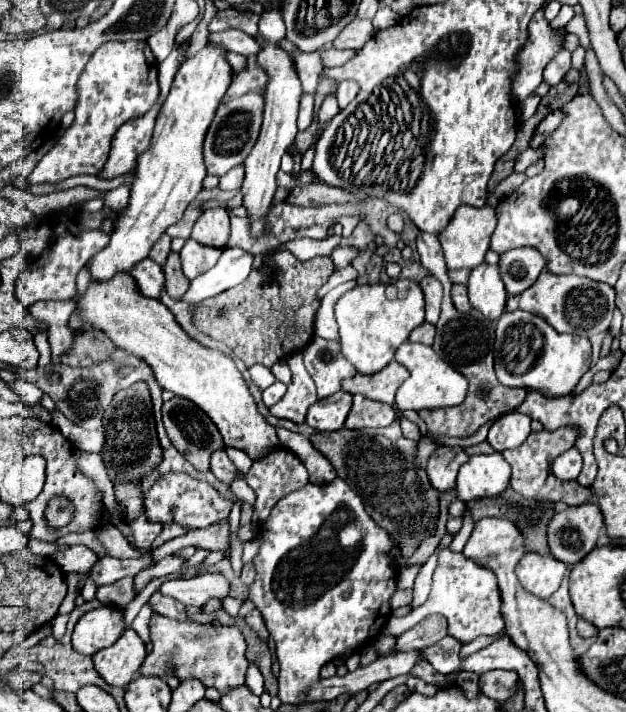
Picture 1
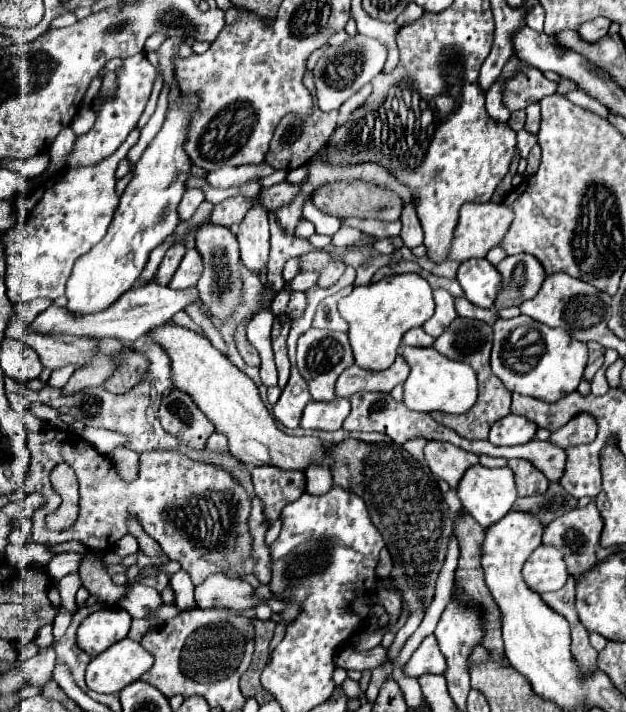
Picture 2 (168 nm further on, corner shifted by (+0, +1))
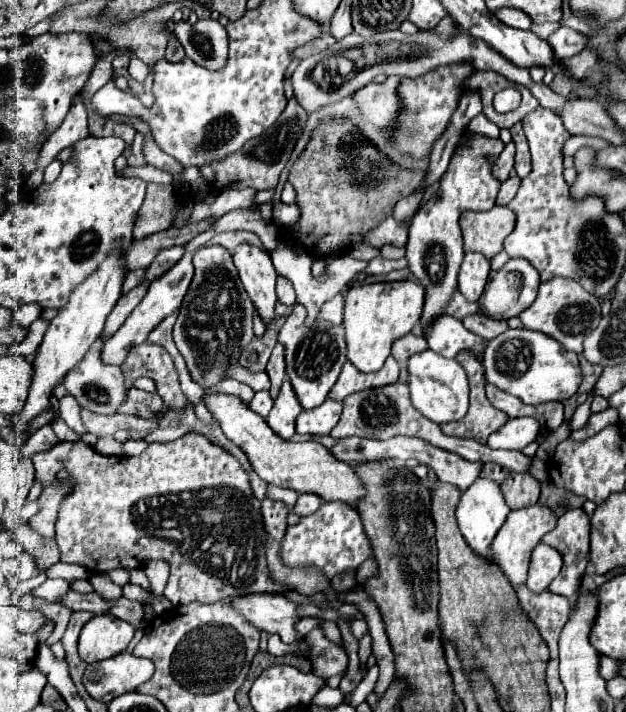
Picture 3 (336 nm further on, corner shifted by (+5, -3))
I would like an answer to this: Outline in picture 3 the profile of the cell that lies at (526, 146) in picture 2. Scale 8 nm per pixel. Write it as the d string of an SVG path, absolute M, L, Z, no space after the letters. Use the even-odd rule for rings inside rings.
M509 143L509 145L505 145L505 149L497 157L497 161L493 163L493 173L497 173L497 177L501 177L501 181L505 181L509 177L509 171L513 169L513 161L515 161L515 143Z

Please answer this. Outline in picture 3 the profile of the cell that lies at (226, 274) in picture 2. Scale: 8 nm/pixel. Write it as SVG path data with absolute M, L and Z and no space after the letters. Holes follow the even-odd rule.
M201 247L195 257L195 277L179 309L173 327L173 339L183 355L189 375L201 389L211 389L227 379L227 369L239 363L241 351L253 339L253 303L243 291L243 283L235 271L231 253L221 247Z

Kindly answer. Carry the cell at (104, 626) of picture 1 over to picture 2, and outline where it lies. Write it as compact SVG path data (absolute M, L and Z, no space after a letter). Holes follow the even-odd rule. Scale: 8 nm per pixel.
M104 607L100 611L94 611L78 627L78 647L94 657L116 641L124 639L130 631L130 621L132 617L128 615L128 611L120 611L120 607Z

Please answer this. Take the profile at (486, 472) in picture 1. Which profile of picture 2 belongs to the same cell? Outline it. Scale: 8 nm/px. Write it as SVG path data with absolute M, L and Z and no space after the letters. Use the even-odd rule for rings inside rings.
M472 465L466 473L464 473L464 477L460 479L460 483L458 483L458 487L456 487L456 491L458 491L458 497L460 497L460 501L462 501L462 505L464 505L464 509L486 529L486 527L490 527L492 523L496 523L498 519L502 519L508 511L510 511L510 507L512 507L512 503L516 501L516 487L514 487L514 475L512 475L512 471L508 469L508 467L496 467L496 469L488 469L488 467L482 467L482 465Z

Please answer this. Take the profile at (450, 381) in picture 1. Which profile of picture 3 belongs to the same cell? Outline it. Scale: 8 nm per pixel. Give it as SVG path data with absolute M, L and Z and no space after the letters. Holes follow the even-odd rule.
M431 349L413 355L409 361L409 389L411 401L417 411L421 411L427 419L435 423L459 421L465 417L469 407L469 383L465 369L459 365L457 359L447 359Z

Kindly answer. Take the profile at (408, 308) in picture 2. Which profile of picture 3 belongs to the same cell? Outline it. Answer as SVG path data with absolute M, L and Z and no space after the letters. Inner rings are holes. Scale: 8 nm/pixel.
M415 281L351 287L345 295L345 319L343 319L347 339L347 359L363 373L379 371L391 353L393 341L411 333L411 329L419 323L423 301L425 289Z

